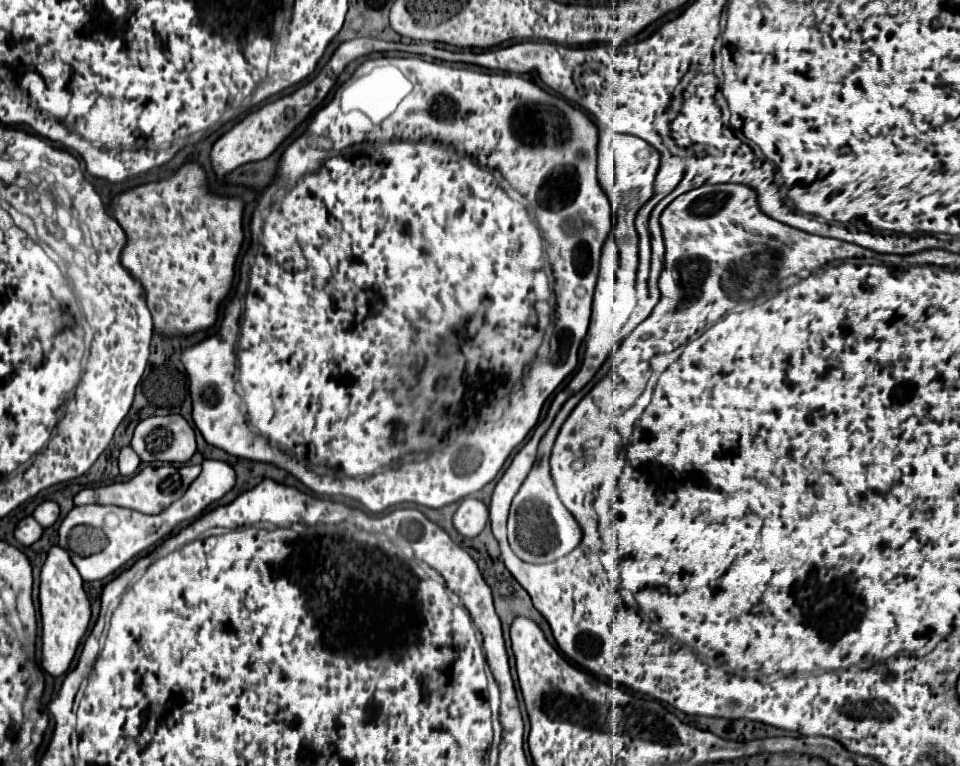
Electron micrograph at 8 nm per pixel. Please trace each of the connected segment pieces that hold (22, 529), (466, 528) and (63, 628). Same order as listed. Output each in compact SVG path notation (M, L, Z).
M25 517L23 521L19 521L19 525L17 525L13 535L15 535L15 539L21 545L29 547L29 545L33 545L41 537L41 533L43 533L43 527L33 517Z
M467 497L461 501L459 509L453 515L453 525L463 537L477 537L489 519L489 511L483 501Z
M51 547L41 567L39 585L39 611L41 611L41 667L53 675L63 675L77 651L81 637L87 631L91 605L83 591L83 579L69 559L69 553L61 547Z

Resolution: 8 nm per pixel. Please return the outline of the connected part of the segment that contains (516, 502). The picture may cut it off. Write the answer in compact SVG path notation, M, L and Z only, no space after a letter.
M551 431L543 437L539 443L539 453L537 461L523 481L521 489L513 497L511 503L511 513L507 521L507 531L509 531L509 545L515 551L515 555L527 563L549 563L555 561L569 551L573 551L579 541L581 541L581 529L573 515L565 509L565 505L559 501L555 493L555 485L549 473L549 453L551 453Z

